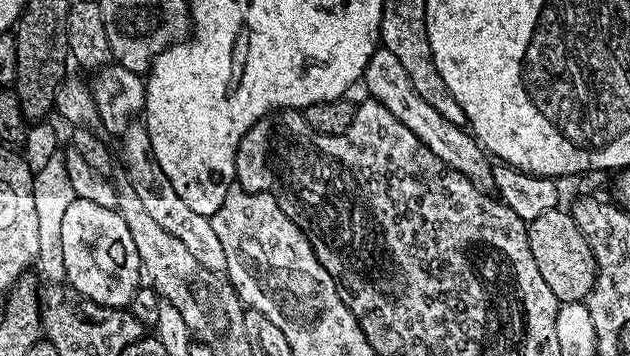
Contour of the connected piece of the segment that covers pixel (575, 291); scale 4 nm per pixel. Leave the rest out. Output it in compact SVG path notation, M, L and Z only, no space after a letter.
M564 207L542 211L542 215L527 222L527 226L530 255L534 255L534 263L542 279L546 279L546 287L554 291L557 301L561 303L584 301L592 294L596 282L596 260L586 235L582 235L578 223L574 223L571 212Z

